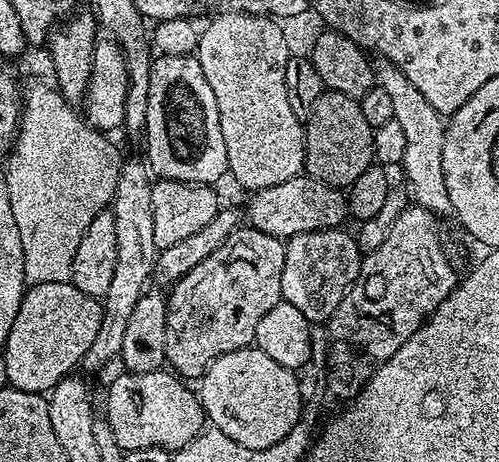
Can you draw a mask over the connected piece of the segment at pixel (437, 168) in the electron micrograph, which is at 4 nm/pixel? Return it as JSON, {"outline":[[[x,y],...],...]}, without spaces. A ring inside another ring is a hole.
{"outline":[[[382,62],[377,65],[376,84],[377,87],[383,88],[392,97],[394,120],[400,122],[400,127],[404,129],[404,139],[408,141],[408,147],[404,149],[404,158],[400,168],[401,171],[406,171],[404,184],[413,203],[417,207],[426,208],[435,214],[449,213],[448,186],[444,186],[444,138],[446,137],[447,121],[444,119],[443,113],[438,112],[436,106],[432,106],[432,102],[428,102],[428,98],[424,98],[424,94],[420,94],[420,90],[416,90],[416,86],[412,86],[412,82],[408,82],[408,78],[404,78],[404,74],[394,64]]]}

